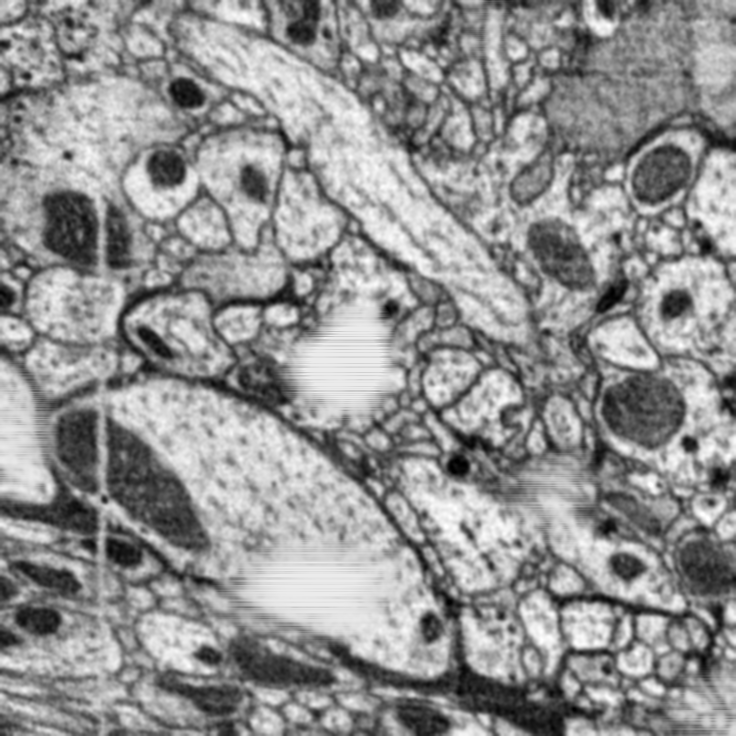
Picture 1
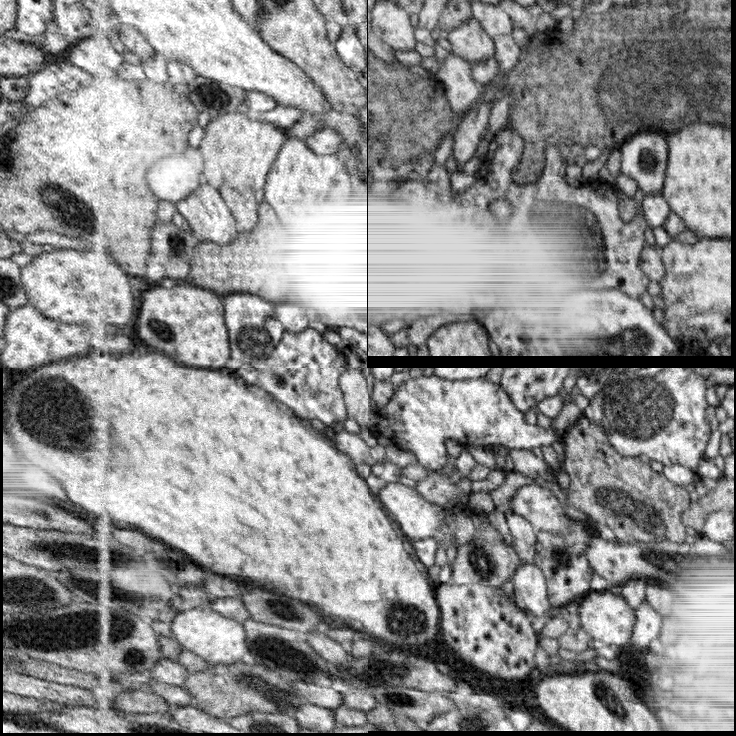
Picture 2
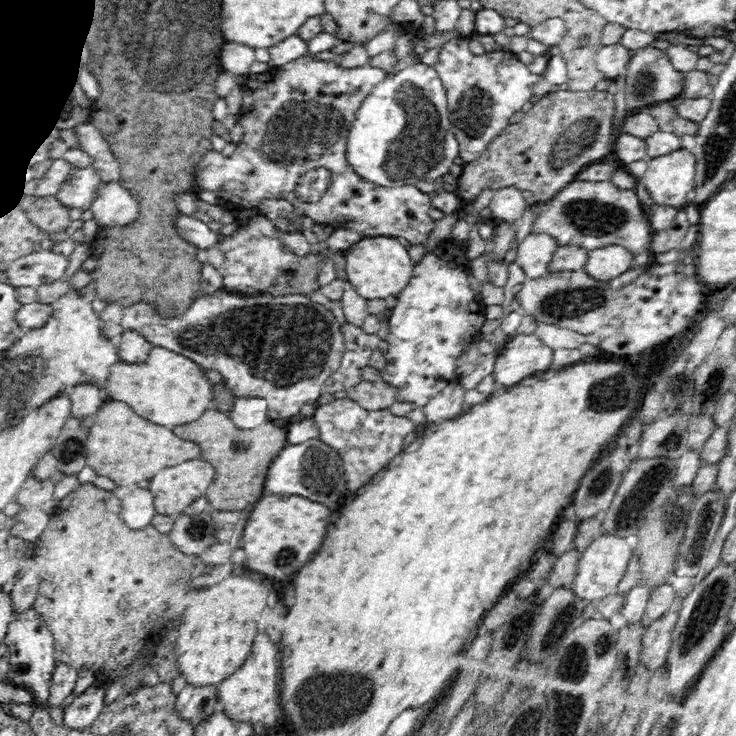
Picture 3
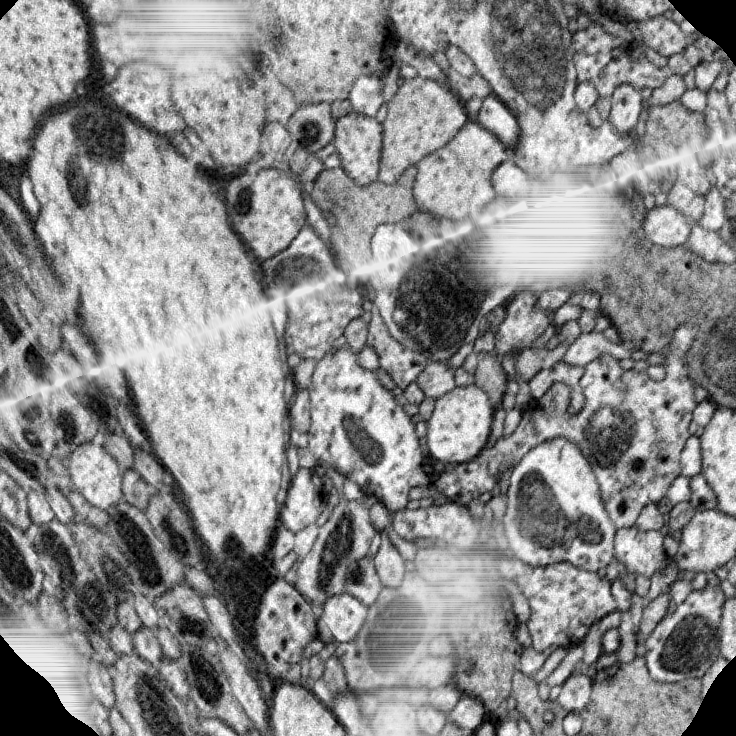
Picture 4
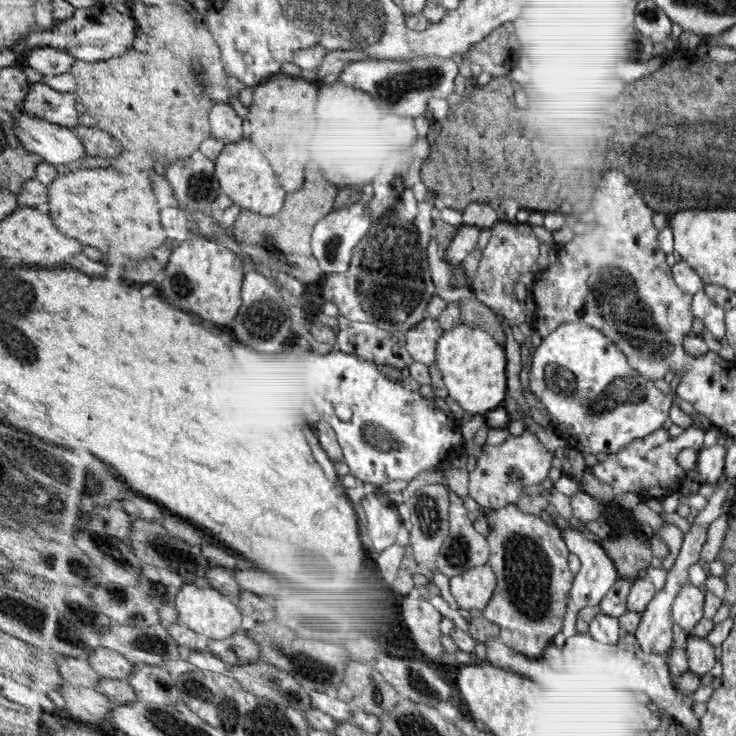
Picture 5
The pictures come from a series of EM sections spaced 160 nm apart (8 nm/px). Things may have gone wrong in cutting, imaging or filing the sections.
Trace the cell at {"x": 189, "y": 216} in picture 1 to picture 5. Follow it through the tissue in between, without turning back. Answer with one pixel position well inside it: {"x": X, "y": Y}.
{"x": 244, "y": 173}

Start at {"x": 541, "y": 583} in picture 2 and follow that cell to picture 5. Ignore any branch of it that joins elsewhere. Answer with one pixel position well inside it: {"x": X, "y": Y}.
{"x": 474, "y": 591}

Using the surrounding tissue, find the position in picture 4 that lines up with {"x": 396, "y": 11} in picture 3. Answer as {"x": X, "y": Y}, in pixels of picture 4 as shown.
{"x": 668, "y": 570}

